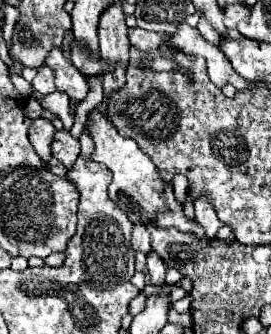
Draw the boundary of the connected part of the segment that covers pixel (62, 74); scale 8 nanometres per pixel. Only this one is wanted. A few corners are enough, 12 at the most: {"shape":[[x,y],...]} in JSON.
{"shape":[[51,50],[47,66],[55,72],[57,90],[79,104],[89,94],[87,78]]}

